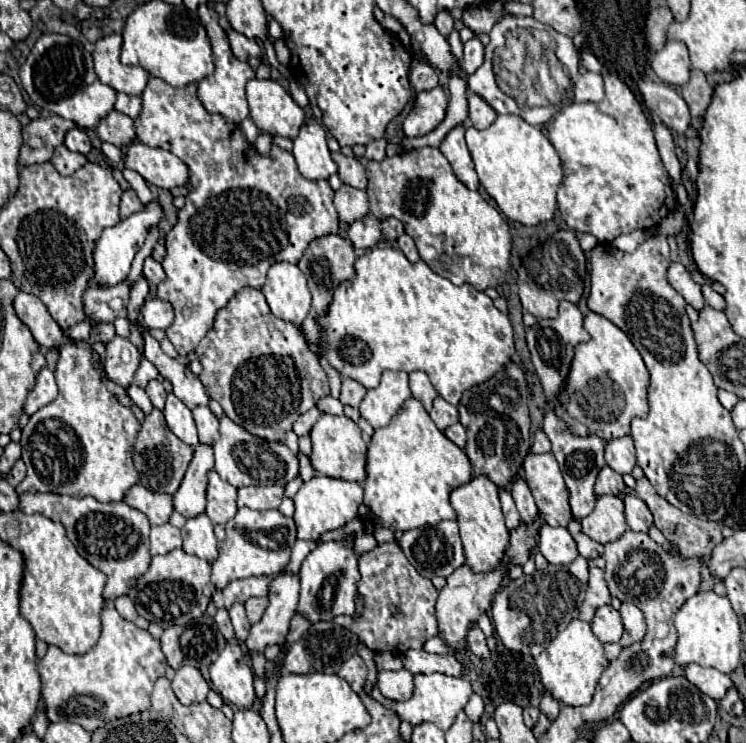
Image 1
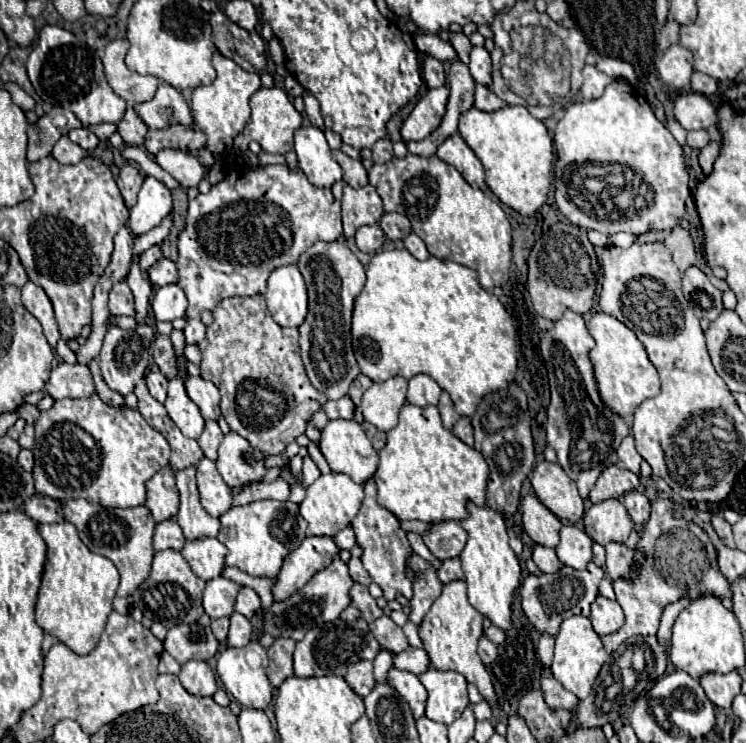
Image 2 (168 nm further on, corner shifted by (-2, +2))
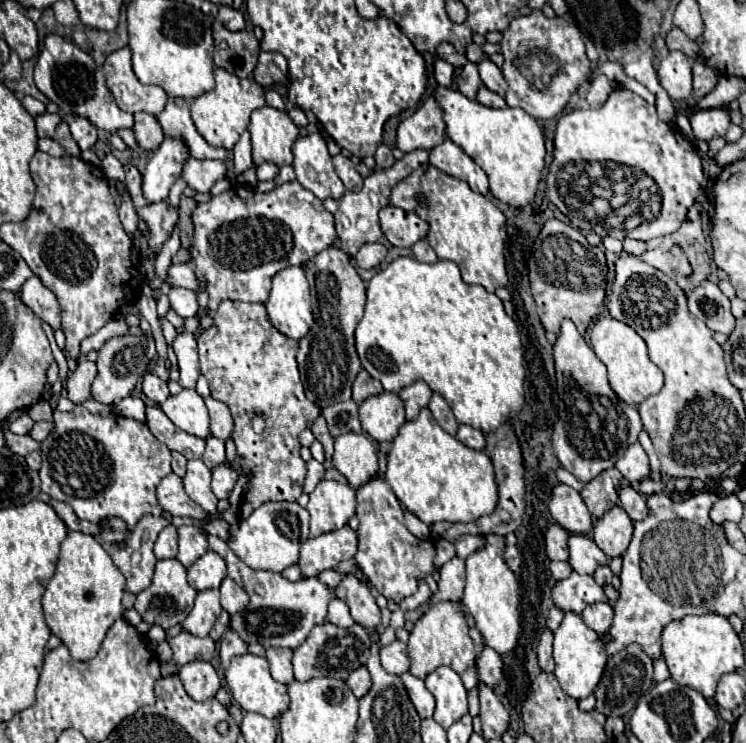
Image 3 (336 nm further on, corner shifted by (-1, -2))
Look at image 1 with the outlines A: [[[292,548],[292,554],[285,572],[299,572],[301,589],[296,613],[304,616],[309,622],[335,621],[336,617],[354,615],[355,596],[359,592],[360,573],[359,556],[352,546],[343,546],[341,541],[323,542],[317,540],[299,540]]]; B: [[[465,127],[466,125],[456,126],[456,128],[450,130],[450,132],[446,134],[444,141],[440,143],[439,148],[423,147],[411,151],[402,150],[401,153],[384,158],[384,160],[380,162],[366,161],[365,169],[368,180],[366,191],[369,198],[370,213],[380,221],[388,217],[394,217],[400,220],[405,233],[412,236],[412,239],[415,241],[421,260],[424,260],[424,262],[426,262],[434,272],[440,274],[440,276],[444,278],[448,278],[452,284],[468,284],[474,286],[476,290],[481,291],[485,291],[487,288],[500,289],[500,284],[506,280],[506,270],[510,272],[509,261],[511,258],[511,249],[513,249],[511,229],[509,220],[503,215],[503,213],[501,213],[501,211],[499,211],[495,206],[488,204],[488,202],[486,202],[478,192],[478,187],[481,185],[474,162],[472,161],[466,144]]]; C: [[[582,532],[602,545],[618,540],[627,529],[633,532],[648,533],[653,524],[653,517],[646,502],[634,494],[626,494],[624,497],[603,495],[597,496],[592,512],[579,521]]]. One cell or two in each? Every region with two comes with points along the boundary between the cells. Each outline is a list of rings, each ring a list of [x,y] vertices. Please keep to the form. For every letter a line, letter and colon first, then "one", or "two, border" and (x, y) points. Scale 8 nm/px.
A: two, border (320, 542), (301, 562), (298, 568), (299, 571)
B: two, border (439, 148), (453, 173), (467, 187), (477, 191)
C: two, border (622, 498), (625, 521), (629, 528)

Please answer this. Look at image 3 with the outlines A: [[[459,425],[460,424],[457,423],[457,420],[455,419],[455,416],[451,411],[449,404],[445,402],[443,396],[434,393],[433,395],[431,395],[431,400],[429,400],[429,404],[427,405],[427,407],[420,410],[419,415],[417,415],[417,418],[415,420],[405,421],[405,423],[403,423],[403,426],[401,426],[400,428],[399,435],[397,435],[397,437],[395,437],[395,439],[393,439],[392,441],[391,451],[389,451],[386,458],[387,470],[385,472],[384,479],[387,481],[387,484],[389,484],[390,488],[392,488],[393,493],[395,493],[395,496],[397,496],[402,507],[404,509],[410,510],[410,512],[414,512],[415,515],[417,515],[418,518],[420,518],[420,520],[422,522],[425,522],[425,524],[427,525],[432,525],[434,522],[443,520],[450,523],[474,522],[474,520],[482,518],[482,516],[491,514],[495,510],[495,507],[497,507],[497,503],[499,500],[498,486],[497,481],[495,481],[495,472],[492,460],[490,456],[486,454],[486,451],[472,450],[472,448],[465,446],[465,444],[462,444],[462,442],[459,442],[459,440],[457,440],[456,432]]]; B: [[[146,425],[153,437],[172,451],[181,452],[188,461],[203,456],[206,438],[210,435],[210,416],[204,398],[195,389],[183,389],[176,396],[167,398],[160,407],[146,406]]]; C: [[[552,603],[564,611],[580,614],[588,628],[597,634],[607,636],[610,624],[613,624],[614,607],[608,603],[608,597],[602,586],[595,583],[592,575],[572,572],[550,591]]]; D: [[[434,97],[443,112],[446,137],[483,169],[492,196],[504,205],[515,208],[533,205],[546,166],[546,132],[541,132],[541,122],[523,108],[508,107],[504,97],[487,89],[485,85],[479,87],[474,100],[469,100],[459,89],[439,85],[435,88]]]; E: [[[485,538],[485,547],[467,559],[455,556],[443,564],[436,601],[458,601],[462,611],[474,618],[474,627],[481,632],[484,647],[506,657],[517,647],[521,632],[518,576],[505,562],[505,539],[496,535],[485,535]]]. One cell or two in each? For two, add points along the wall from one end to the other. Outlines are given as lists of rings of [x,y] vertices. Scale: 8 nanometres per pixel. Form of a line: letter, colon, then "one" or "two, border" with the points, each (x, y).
A: two, border (425, 407), (434, 419), (455, 437)
B: two, border (160, 407), (179, 428), (205, 439)
C: two, border (607, 601), (589, 603), (580, 615)
D: two, border (475, 99), (491, 107), (507, 107)
E: two, border (464, 560), (465, 582), (459, 601)

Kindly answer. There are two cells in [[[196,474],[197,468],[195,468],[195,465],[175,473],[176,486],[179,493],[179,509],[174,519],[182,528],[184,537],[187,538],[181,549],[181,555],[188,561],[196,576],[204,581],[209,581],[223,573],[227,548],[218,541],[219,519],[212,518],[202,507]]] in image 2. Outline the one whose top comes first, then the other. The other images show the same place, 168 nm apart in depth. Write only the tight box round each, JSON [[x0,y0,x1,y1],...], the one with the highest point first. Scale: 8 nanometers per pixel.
[[175,465,219,540],[181,537,227,581]]

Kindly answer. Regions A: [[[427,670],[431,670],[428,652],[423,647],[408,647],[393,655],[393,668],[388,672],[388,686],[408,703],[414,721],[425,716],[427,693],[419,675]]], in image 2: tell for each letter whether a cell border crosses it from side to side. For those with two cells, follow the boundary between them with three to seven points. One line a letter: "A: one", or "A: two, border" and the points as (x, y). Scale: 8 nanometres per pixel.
A: two, border (393, 667), (406, 669), (418, 676)

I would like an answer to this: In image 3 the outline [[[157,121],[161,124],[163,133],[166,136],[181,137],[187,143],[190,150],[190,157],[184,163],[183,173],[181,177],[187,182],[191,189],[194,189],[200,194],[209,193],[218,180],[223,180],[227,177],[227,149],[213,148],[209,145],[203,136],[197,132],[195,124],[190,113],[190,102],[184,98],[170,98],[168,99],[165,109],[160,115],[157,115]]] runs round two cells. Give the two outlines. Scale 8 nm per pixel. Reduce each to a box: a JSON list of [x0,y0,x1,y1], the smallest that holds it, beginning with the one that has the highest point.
[[157,97,227,160],[181,157,227,194]]

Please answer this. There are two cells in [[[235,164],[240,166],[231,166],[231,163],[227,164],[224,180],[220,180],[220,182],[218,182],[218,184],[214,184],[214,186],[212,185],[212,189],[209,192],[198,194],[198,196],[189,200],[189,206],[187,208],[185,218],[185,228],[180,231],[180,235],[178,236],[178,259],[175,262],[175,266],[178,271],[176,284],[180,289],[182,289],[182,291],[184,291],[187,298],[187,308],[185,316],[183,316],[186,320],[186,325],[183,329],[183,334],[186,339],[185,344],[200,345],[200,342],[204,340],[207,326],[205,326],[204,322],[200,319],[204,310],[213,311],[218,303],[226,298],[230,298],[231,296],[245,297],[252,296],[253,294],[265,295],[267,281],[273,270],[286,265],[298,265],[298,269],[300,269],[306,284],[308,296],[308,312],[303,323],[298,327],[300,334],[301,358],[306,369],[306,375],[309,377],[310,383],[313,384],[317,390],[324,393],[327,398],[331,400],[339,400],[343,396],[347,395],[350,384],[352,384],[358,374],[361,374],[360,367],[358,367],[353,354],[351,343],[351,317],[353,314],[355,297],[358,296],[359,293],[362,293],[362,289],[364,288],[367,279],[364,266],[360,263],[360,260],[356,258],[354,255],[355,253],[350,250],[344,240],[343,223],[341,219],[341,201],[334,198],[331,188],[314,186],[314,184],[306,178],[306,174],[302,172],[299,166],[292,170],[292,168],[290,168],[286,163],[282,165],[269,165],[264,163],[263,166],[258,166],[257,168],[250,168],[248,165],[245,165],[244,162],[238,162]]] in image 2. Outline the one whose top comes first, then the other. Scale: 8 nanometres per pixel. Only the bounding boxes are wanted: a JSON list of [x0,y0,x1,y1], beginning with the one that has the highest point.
[[175,162,344,345],[298,238,366,400]]

